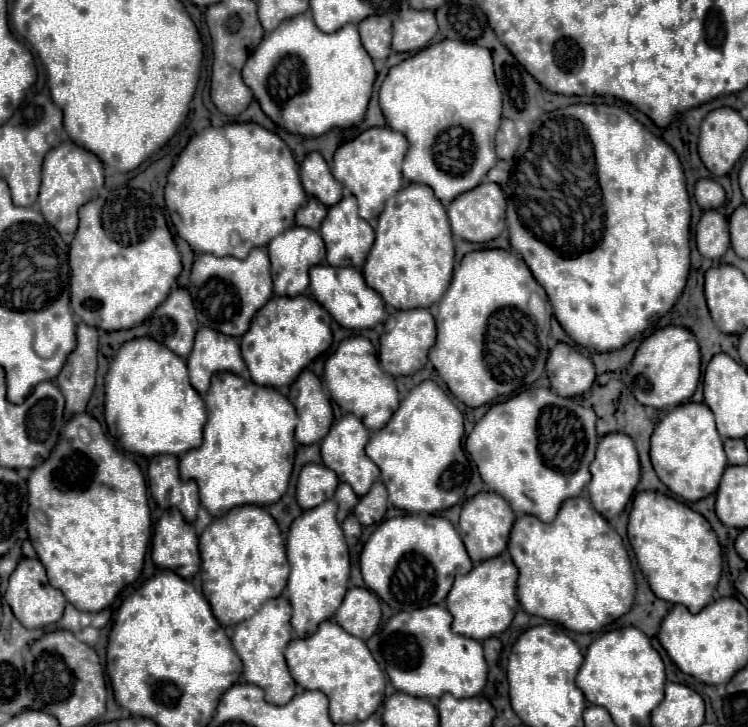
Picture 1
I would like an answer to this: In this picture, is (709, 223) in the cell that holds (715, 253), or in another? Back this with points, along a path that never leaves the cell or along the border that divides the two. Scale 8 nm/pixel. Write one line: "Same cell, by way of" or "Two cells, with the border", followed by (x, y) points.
Same cell, by way of (706, 250)

